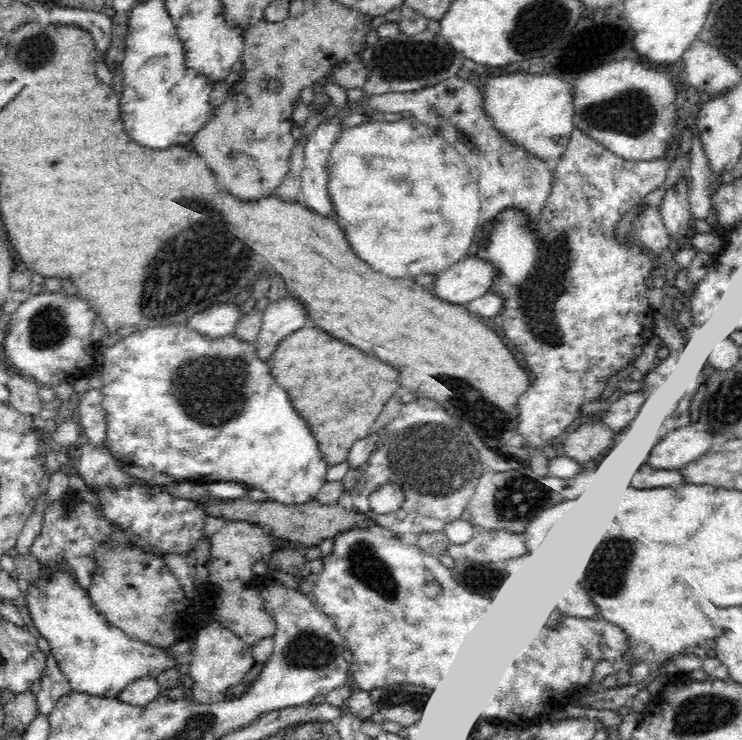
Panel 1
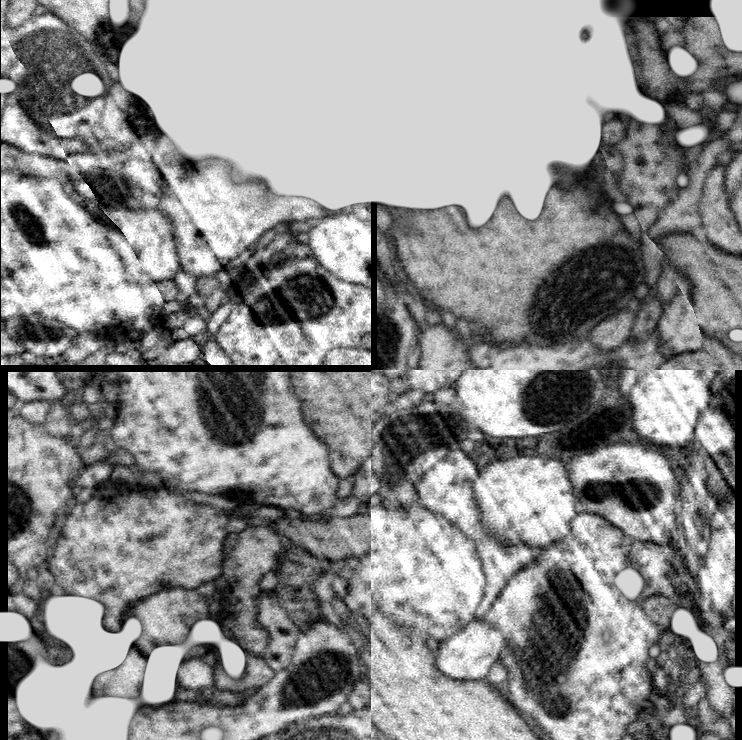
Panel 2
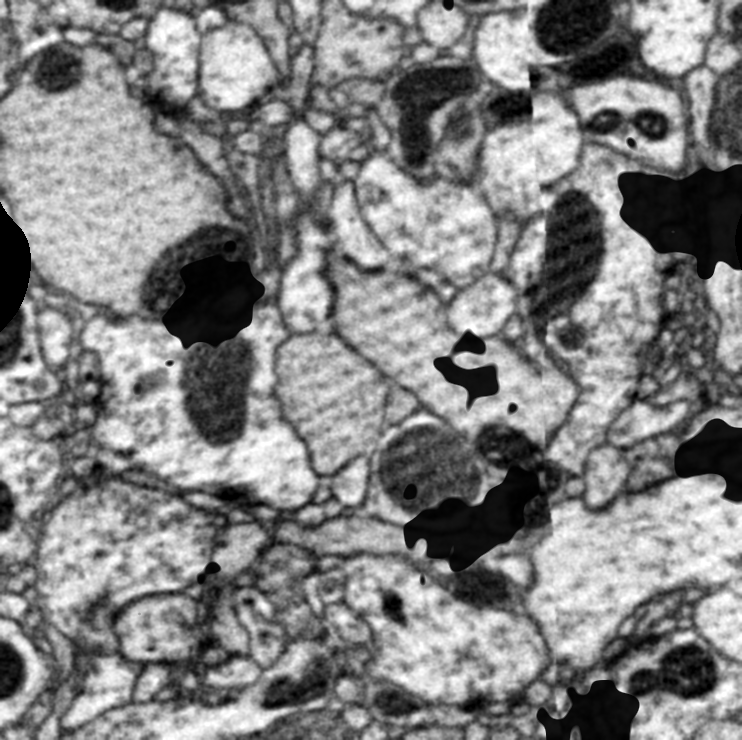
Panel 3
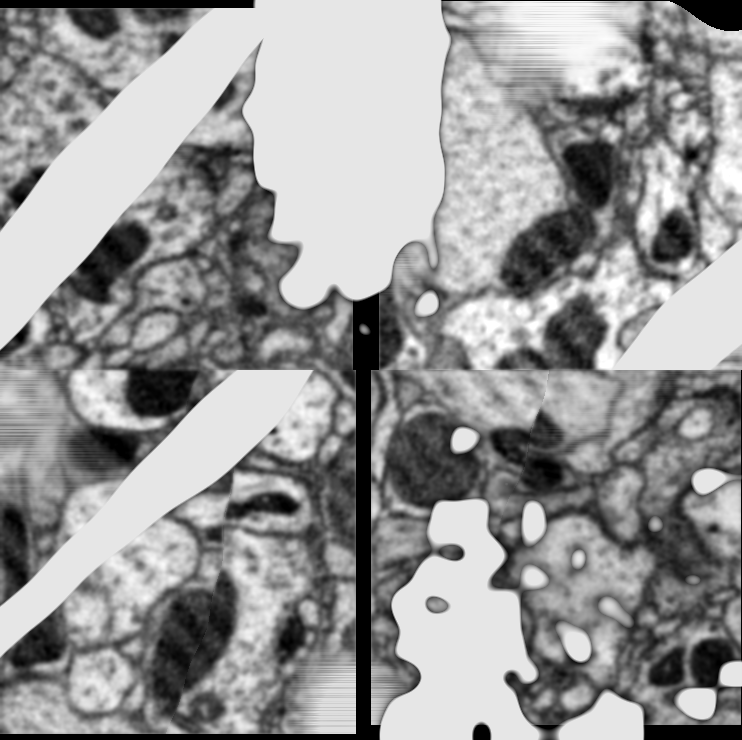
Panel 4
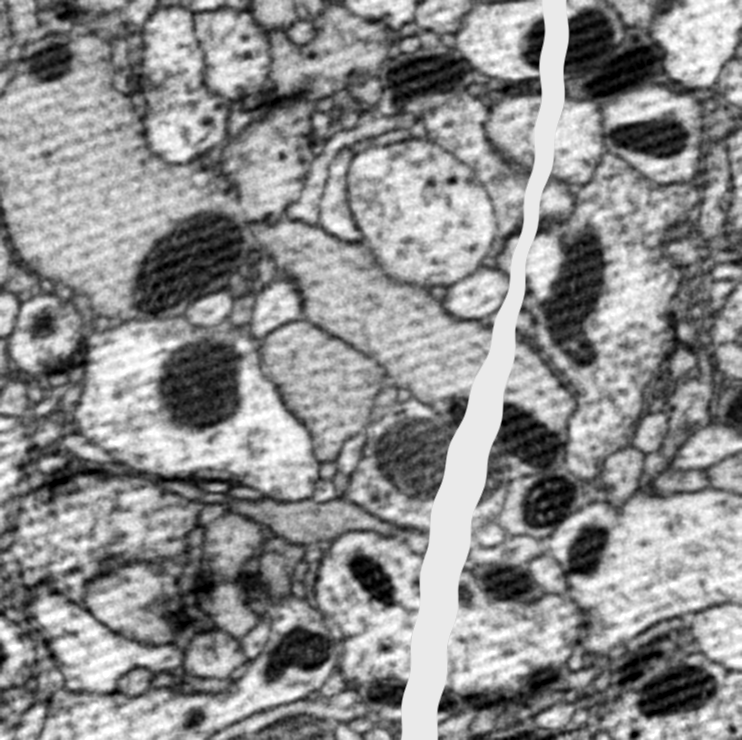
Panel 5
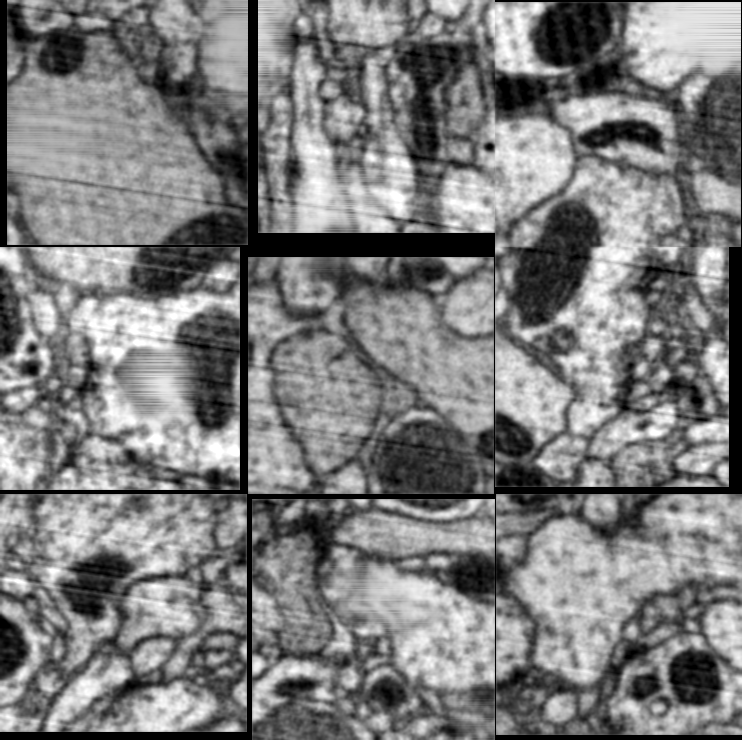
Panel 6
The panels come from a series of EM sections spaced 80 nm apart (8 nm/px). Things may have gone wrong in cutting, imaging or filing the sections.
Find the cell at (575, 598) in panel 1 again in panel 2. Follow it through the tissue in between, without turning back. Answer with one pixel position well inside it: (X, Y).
(144, 174)

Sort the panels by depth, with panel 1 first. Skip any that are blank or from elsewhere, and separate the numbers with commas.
1, 5, 2, 3, 6, 4

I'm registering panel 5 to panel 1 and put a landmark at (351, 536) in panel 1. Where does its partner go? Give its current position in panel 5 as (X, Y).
(346, 534)

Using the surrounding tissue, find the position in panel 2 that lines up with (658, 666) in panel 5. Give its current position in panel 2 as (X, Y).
(271, 277)

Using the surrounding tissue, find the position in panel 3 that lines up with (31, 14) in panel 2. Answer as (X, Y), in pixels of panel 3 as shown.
(411, 414)

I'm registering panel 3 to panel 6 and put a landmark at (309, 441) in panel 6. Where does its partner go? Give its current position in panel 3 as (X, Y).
(311, 443)

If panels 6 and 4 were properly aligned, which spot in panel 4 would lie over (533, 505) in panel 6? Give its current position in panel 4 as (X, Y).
(545, 492)

